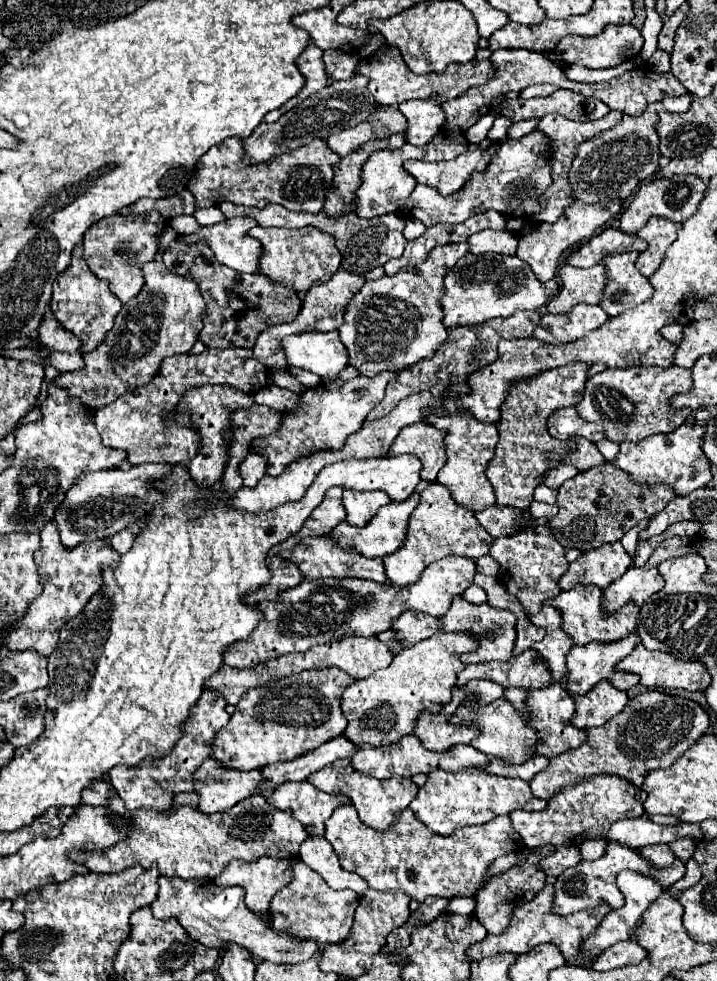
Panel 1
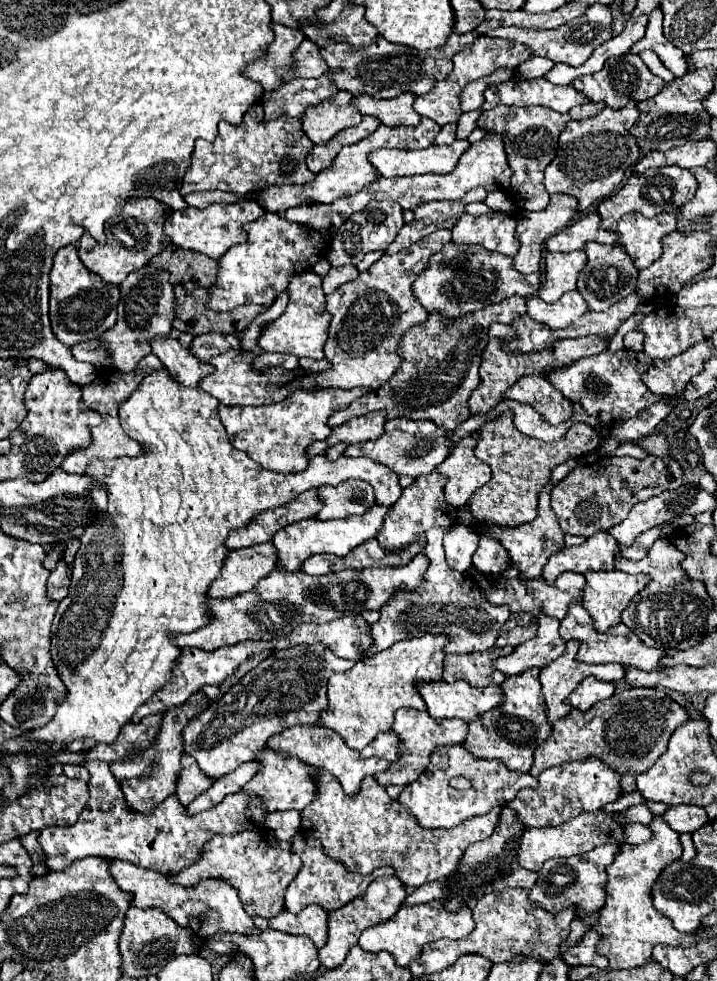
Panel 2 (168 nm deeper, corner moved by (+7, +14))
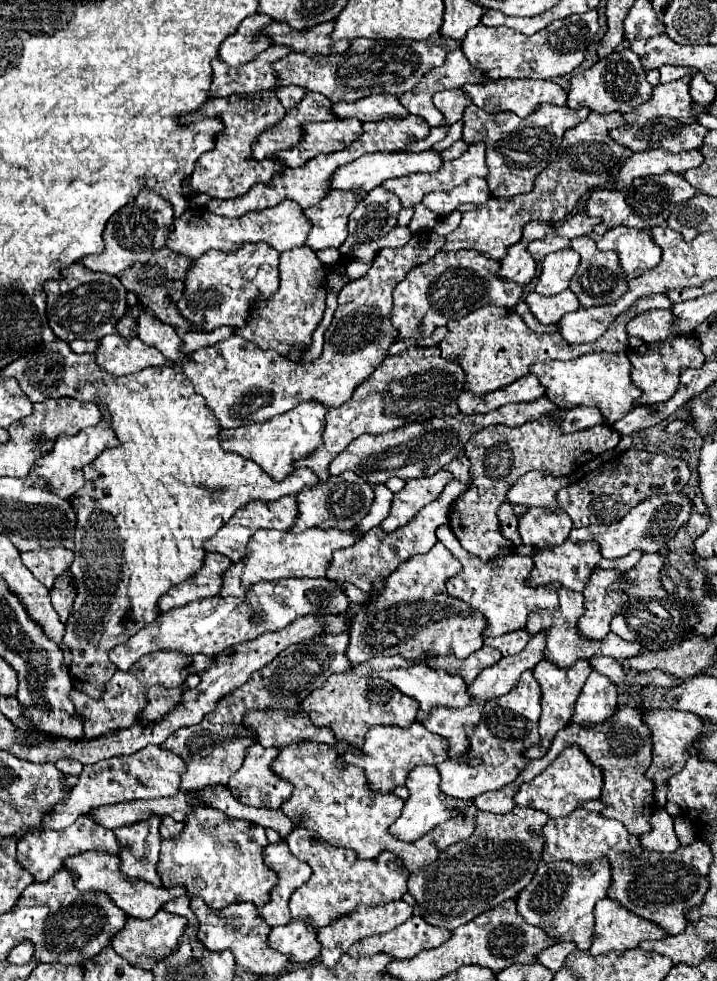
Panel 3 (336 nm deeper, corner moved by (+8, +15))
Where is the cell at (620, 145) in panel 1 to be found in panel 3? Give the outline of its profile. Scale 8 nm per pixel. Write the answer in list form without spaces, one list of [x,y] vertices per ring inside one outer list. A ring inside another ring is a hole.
[[[590,113],[586,121],[582,121],[580,125],[564,133],[564,141],[560,145],[558,157],[536,177],[534,189],[530,193],[524,193],[512,199],[490,197],[482,207],[476,207],[474,211],[464,213],[462,223],[450,235],[446,235],[446,243],[442,251],[474,249],[498,261],[506,255],[506,249],[510,245],[522,239],[524,223],[564,221],[586,191],[592,191],[596,187],[610,189],[618,173],[618,167],[624,161],[624,147],[612,141],[608,131],[614,127],[622,127],[622,123],[624,123],[624,117],[620,113],[610,113],[610,115]]]

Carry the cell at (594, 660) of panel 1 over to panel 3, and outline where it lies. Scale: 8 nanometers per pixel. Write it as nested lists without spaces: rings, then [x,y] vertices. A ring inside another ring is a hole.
[[[586,659],[576,661],[568,669],[560,669],[558,665],[550,663],[550,661],[540,661],[534,667],[534,677],[540,683],[540,691],[542,691],[542,701],[540,701],[542,713],[540,713],[540,721],[538,721],[538,725],[540,725],[540,743],[536,743],[536,745],[532,745],[532,747],[528,747],[524,751],[524,757],[526,759],[540,759],[540,757],[544,757],[546,751],[548,751],[548,747],[550,747],[550,743],[552,743],[552,739],[554,739],[554,735],[562,727],[568,725],[570,713],[572,713],[572,707],[574,707],[574,701],[578,699],[578,693],[582,691],[582,685],[584,685],[586,677],[590,675],[590,671],[592,669],[590,669],[590,663]]]

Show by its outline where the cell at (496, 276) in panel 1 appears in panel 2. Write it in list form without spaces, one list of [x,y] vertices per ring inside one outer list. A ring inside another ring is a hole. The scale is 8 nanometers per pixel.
[[[447,242],[429,262],[429,268],[415,280],[415,296],[427,312],[441,312],[455,318],[475,312],[487,304],[497,304],[513,294],[535,296],[541,288],[541,272],[523,276],[513,268],[513,258],[491,252],[477,244]]]

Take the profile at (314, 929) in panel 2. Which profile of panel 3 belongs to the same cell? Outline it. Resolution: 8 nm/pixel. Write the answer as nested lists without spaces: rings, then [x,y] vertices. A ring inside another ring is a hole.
[[[292,919],[290,925],[274,927],[268,935],[270,949],[290,957],[290,963],[308,963],[320,955],[316,931],[308,929],[304,921]]]

